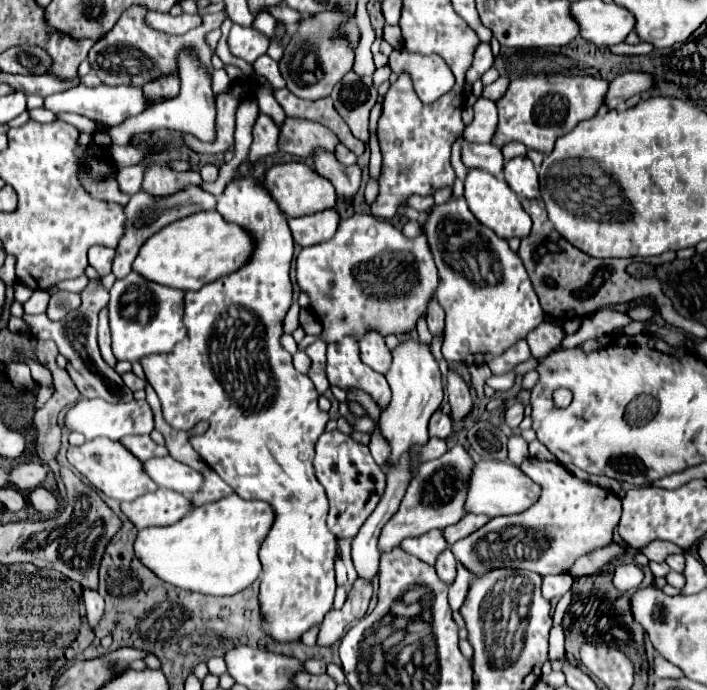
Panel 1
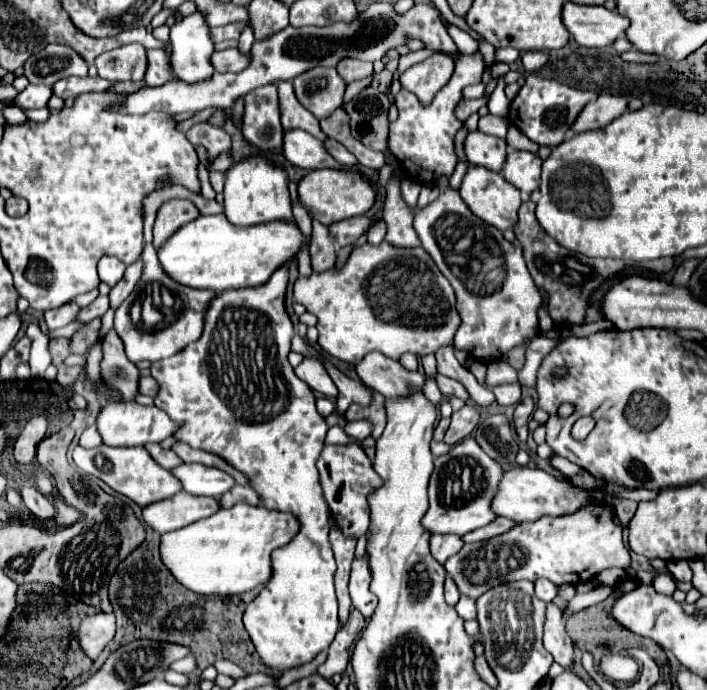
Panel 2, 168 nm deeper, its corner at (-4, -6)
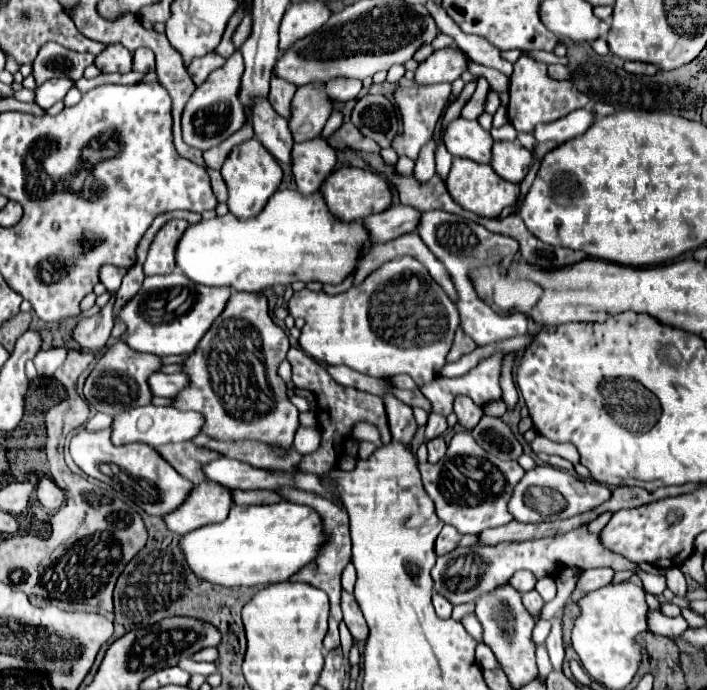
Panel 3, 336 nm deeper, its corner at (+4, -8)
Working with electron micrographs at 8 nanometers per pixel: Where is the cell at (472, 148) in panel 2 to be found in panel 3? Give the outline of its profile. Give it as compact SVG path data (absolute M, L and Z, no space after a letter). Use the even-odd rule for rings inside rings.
M464 118L452 120L444 130L444 146L452 156L468 158L480 164L490 162L490 150L492 150L492 136L486 132L478 122L470 122Z

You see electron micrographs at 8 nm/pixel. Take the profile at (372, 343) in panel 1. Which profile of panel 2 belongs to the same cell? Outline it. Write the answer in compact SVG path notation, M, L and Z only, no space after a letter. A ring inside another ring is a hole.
M380 352L366 354L356 366L356 372L364 384L382 396L402 396L410 386L422 386L426 380L422 366L416 372L410 372L398 360L384 358Z

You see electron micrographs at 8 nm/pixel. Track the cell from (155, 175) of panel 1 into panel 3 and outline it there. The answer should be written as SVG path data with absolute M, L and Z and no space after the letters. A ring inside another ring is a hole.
M172 220L168 222L154 238L148 258L144 262L144 274L156 276L156 274L170 274L176 270L176 244L182 238L184 230L188 228L186 220Z

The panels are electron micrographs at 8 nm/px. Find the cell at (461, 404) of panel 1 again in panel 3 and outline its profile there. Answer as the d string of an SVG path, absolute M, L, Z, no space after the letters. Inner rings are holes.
M442 436L436 440L428 440L426 446L428 446L428 462L430 464L436 464L446 454L446 442Z

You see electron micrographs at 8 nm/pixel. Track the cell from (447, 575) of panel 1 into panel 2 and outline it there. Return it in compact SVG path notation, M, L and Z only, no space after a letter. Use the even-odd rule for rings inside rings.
M446 576L446 582L444 582L444 596L446 596L446 602L448 602L450 606L454 606L454 604L458 602L458 598L460 598L460 592L458 592L458 588L456 588L456 584L452 582L450 576Z

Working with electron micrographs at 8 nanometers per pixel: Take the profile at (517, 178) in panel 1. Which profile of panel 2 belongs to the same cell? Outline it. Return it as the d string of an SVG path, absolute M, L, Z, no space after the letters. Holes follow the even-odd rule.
M510 150L504 164L504 178L520 192L534 194L540 186L540 166L542 160L536 154L524 150Z

